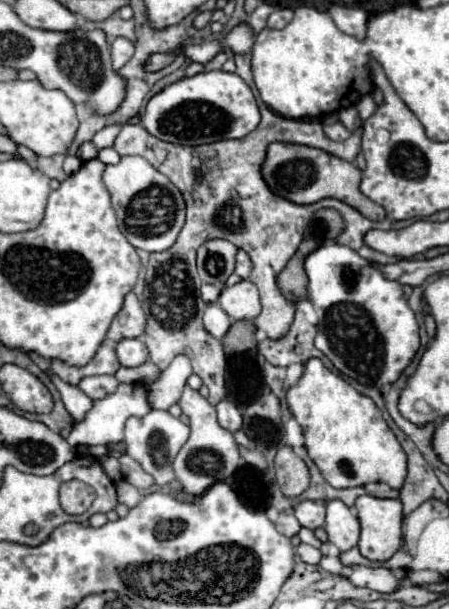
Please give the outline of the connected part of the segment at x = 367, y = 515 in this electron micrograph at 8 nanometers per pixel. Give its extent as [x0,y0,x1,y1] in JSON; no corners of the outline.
[356,496,402,560]

